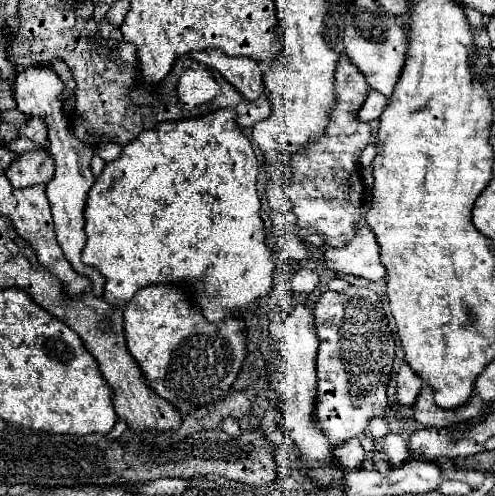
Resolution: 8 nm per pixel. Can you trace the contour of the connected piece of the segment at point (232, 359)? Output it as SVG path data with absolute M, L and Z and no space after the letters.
M151 285L137 291L137 295L125 305L123 319L127 349L137 361L143 379L159 397L169 401L177 411L187 415L199 407L207 407L229 395L229 389L237 379L241 363L247 355L243 319L225 319L221 323L209 323L203 319L201 311L185 299L185 293L179 287L169 285Z

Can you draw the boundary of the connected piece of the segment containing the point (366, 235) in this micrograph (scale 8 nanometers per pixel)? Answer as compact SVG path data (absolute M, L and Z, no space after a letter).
M369 227L357 229L357 235L345 247L329 249L319 261L341 275L355 275L369 281L385 277L385 267L379 261L379 243Z

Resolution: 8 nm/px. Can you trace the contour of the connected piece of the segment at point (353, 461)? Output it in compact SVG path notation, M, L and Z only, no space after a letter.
M351 439L339 447L339 453L335 453L335 463L343 471L359 469L363 463L363 447L359 439Z

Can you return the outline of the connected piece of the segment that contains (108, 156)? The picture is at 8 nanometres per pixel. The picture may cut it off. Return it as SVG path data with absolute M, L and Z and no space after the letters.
M105 143L95 149L95 155L99 155L105 161L115 161L121 155L121 147L117 147L117 143Z

